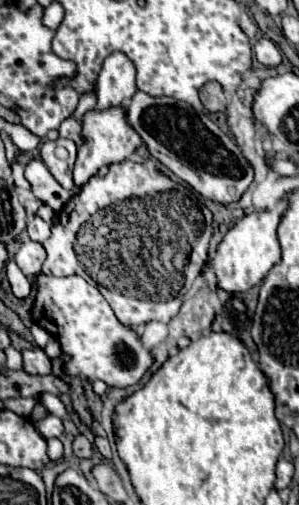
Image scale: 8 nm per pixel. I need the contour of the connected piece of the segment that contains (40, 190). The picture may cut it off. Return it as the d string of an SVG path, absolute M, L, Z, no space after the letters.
M30 160L26 164L26 180L30 182L34 196L40 198L44 204L48 204L54 212L60 212L62 206L70 198L70 192L64 190L54 180L54 176L48 172L48 168L42 164L42 160Z

